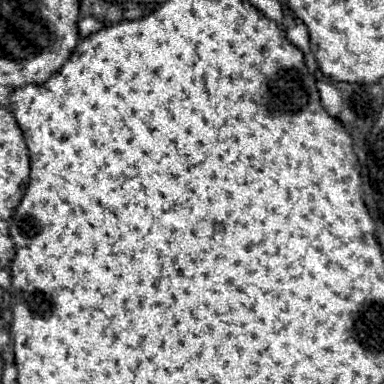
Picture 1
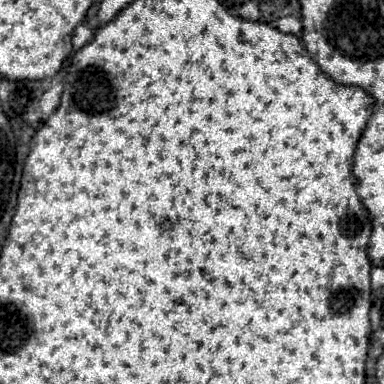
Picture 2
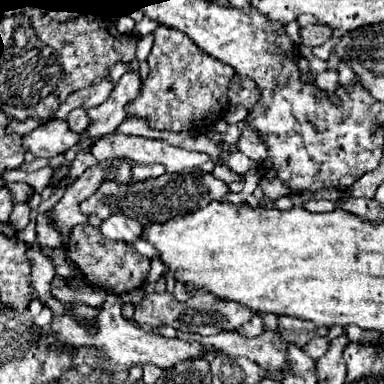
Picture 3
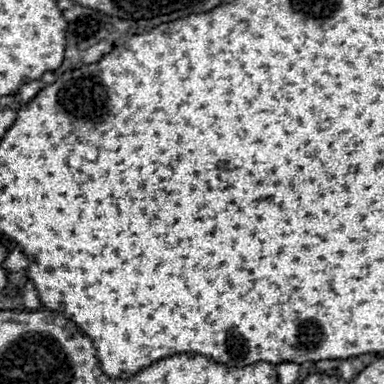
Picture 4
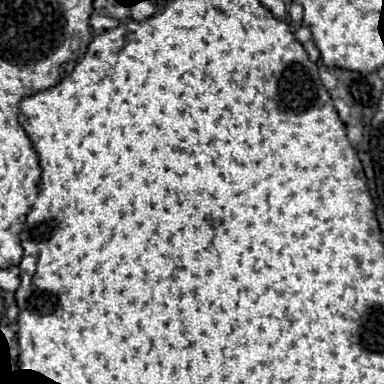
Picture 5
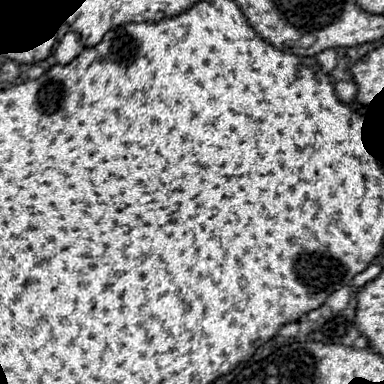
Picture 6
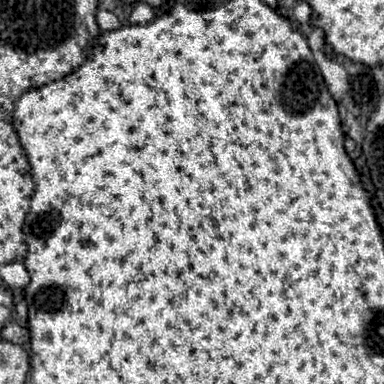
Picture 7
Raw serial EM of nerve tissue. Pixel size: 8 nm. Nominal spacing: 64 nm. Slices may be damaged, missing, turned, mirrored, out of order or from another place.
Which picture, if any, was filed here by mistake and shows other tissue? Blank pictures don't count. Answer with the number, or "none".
3

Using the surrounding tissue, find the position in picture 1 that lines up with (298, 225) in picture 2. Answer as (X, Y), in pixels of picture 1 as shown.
(85, 225)

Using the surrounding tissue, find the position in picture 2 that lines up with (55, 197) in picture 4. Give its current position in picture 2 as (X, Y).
(187, 55)

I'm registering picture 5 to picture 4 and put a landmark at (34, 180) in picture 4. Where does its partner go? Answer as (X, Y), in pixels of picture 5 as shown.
(220, 34)

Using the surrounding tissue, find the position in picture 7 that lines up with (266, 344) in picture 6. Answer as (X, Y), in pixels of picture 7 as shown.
(356, 170)

